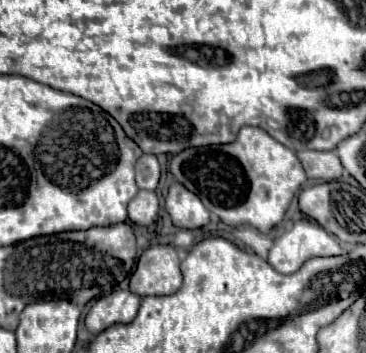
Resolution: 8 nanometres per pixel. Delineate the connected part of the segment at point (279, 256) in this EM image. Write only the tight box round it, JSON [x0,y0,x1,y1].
[269,219,341,273]

